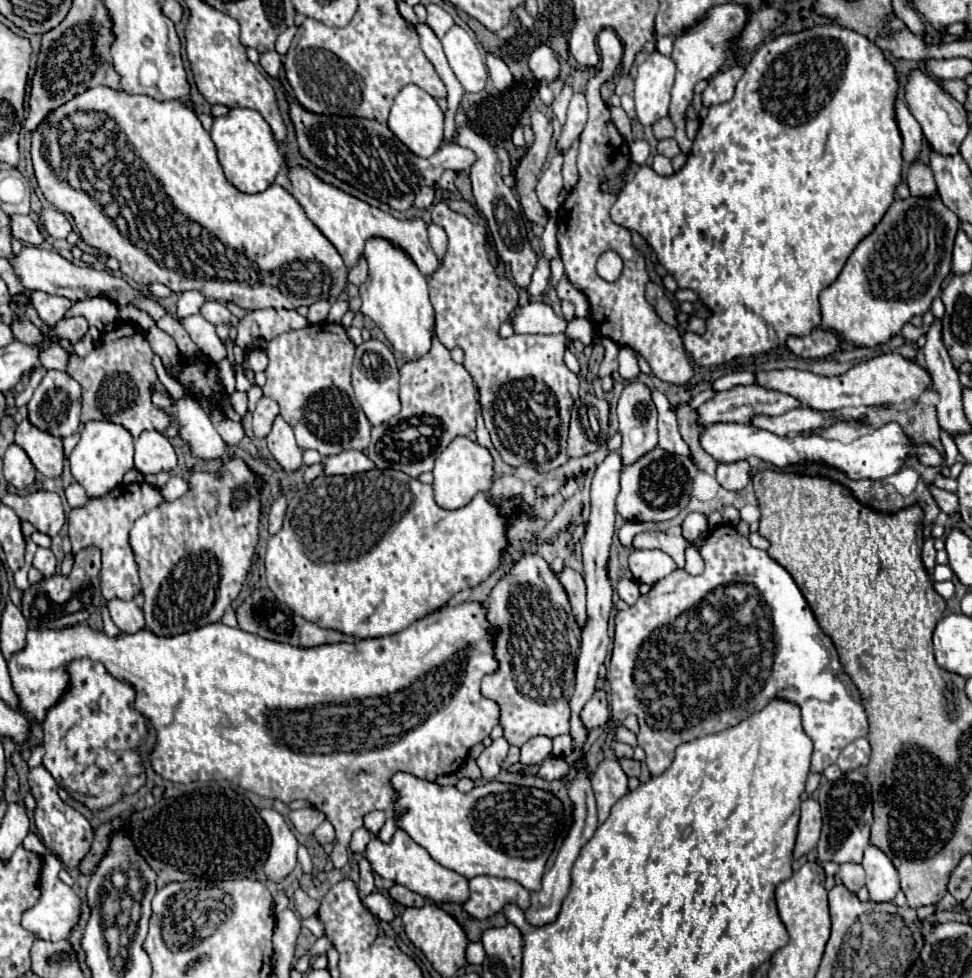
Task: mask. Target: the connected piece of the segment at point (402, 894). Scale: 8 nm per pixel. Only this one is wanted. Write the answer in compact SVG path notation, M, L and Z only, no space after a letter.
M393 885L393 887L389 889L389 895L391 895L397 903L401 903L401 905L405 905L405 907L423 907L423 903L425 903L425 899L423 899L421 895L409 891L409 889L403 887L403 885Z

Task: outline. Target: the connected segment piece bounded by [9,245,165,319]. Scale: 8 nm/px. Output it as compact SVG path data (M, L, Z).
M25 245L17 255L13 253L13 255L9 257L9 261L11 261L13 269L15 269L15 275L21 279L23 287L27 287L27 289L45 291L45 293L51 293L51 295L63 295L63 297L67 297L69 301L107 295L111 301L115 301L115 303L119 303L119 305L133 303L137 309L147 311L153 319L159 319L159 317L165 315L165 309L163 309L157 301L139 295L139 293L137 293L129 283L125 283L121 277L109 275L107 271L95 271L95 269L91 269L91 267L77 267L77 265L73 265L71 261L63 259L57 251L45 251L45 249L33 247L33 245Z

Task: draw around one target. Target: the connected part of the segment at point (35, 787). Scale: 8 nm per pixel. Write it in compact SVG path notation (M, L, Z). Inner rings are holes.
M43 765L29 771L29 787L31 787L31 795L37 801L37 807L33 811L33 821L35 821L41 841L47 845L51 855L55 855L59 861L63 861L69 869L77 869L81 859L89 853L91 843L93 843L93 829L91 829L89 821L79 811L75 811L71 805L61 801L61 797L57 795L59 787L57 787L55 779L51 777L51 773L47 773L47 769L43 769Z

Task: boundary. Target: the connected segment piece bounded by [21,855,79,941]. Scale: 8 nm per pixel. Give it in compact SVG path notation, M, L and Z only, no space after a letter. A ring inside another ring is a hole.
M51 855L43 857L43 867L41 867L41 875L43 875L43 879L41 879L41 895L39 895L37 903L23 913L23 919L21 919L21 925L27 931L35 933L35 937L45 939L45 941L67 939L69 933L71 933L71 929L73 929L73 925L77 923L77 917L79 917L79 897L77 897L77 893L69 885L65 885L57 877L59 869L61 869L61 863L55 857L51 857Z

